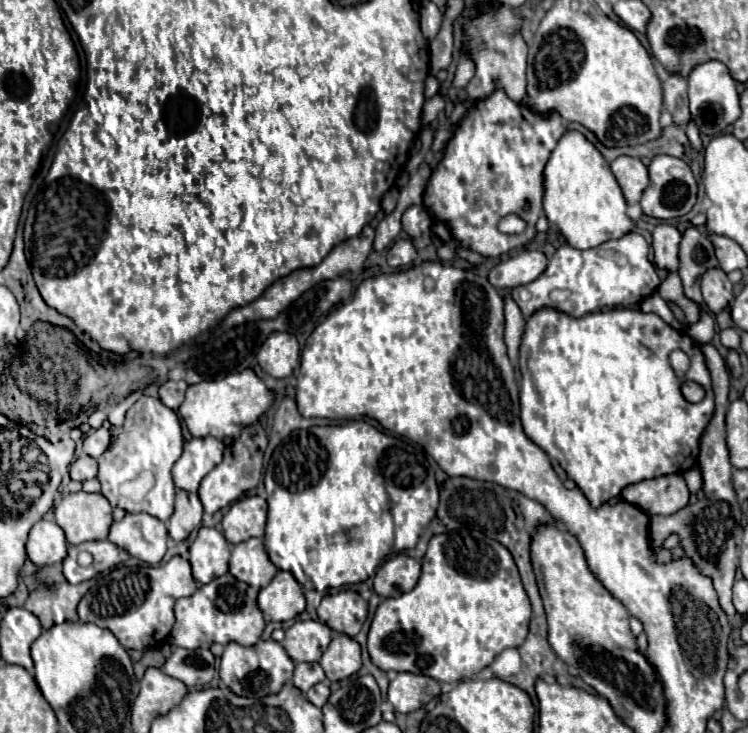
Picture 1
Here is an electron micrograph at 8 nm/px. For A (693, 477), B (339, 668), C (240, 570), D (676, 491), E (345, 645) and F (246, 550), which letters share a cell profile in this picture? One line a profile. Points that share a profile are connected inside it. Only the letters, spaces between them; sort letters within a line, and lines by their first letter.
A
B E
C F
D

